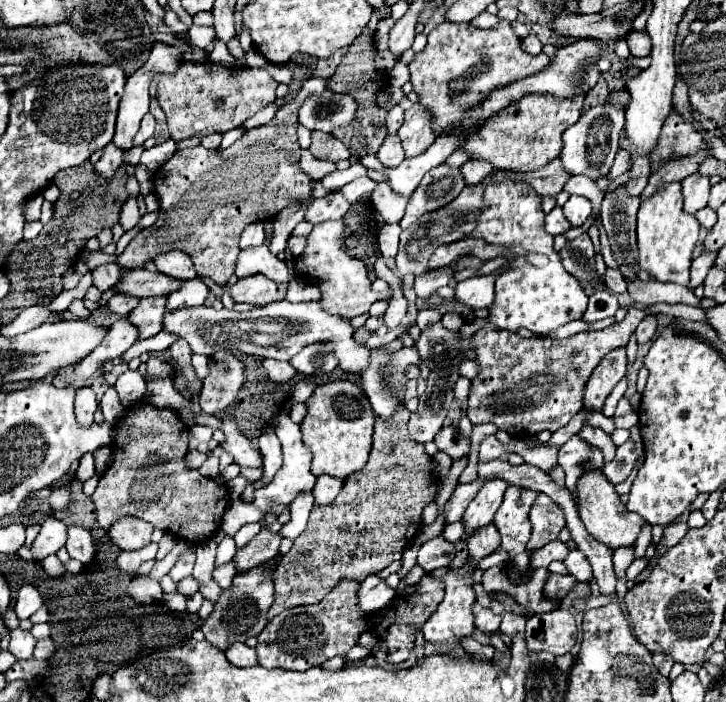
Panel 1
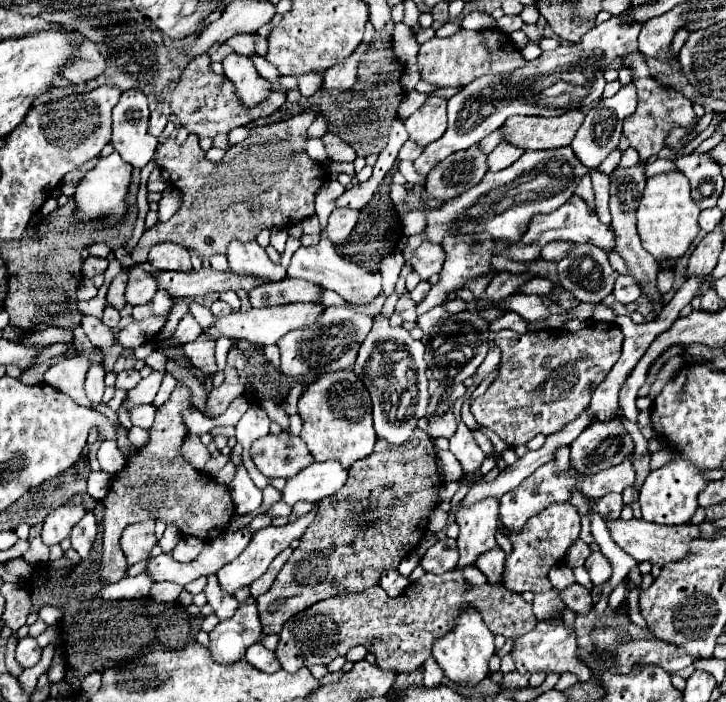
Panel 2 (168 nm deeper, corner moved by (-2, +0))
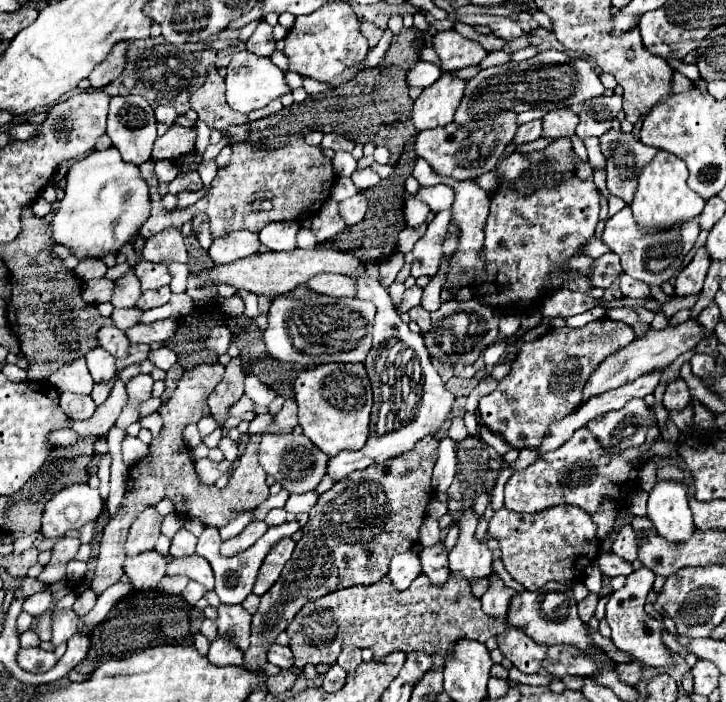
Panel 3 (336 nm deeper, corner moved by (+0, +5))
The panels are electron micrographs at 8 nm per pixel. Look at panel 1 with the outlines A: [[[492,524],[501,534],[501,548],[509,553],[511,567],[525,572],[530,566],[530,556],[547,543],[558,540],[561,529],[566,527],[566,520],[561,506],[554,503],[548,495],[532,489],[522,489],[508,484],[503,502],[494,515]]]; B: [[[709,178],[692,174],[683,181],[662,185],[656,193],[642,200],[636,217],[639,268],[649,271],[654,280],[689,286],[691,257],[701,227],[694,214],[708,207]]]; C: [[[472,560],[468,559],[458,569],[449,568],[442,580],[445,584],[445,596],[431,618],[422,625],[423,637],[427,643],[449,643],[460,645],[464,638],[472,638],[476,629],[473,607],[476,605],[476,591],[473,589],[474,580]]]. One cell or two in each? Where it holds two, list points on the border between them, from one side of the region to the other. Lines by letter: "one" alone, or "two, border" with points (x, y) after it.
A: two, border (539, 494), (528, 512), (531, 532), (526, 548), (531, 554)
B: two, border (680, 182), (683, 208), (693, 214)
C: one

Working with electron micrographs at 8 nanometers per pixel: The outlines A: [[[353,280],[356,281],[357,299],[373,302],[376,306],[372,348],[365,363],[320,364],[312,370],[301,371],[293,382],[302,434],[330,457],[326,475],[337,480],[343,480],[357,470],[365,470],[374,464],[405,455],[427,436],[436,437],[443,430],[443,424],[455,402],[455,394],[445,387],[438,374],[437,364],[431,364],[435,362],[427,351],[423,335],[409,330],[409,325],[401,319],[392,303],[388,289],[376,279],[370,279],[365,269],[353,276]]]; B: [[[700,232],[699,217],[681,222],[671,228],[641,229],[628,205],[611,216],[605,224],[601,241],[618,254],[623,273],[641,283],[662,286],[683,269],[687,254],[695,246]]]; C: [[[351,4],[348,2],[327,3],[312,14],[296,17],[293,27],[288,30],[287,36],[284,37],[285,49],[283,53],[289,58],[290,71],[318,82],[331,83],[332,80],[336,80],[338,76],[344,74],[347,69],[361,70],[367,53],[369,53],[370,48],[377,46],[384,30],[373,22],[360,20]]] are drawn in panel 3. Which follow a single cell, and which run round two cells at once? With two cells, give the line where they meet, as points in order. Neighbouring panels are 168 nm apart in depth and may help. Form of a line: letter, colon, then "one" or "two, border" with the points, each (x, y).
A: two, border (364, 363), (372, 392), (367, 439), (358, 448), (341, 449), (330, 457)
B: one
C: two, border (360, 20), (359, 31), (367, 40), (369, 49)

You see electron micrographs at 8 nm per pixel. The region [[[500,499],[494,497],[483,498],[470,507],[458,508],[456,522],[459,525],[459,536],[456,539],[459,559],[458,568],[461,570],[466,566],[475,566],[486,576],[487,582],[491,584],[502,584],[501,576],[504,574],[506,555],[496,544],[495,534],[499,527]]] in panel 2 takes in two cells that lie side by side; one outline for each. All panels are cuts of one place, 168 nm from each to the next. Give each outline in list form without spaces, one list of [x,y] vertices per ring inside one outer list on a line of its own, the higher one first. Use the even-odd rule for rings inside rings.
[[[483,498],[470,507],[458,508],[456,522],[459,536],[456,539],[458,568],[474,566],[479,555],[496,546],[495,534],[499,527],[500,499]]]
[[[496,544],[486,553],[479,555],[479,558],[474,561],[474,566],[484,573],[488,583],[502,584],[501,576],[504,574],[505,560],[503,549]]]

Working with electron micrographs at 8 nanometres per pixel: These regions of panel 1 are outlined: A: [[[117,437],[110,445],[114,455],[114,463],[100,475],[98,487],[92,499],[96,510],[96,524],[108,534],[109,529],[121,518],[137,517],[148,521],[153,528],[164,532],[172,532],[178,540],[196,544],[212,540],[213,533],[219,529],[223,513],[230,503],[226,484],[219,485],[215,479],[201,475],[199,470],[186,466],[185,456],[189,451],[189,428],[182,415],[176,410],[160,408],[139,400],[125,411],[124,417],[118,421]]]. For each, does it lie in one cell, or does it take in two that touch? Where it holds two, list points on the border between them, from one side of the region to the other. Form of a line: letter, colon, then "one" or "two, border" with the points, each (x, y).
A: one

